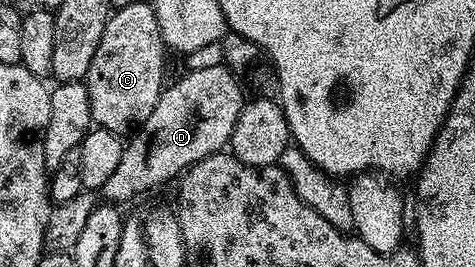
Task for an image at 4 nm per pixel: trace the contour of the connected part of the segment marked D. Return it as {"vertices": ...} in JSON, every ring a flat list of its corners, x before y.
{"vertices":[[217,64,196,69,184,76,178,85,170,85,163,90,152,118,152,123,156,127,150,143,145,152,130,148,123,152,120,167,116,167,113,178,108,181,104,190,104,195,107,195,105,198,109,202,124,205,124,202,160,186,175,176,176,179,196,162,221,152,229,144,232,131,235,130,246,104,246,98,241,80,225,64]]}

